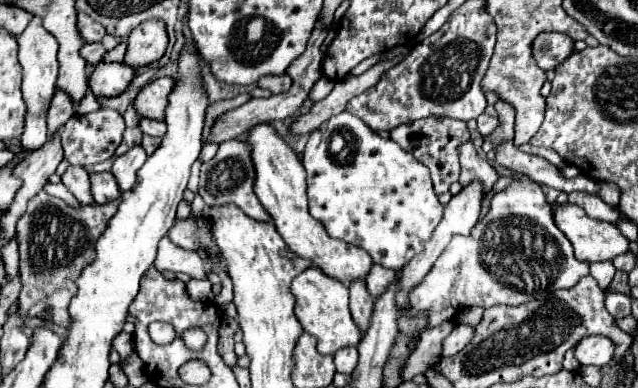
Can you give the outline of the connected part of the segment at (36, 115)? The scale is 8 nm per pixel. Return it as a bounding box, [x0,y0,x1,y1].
[17,17,57,151]

